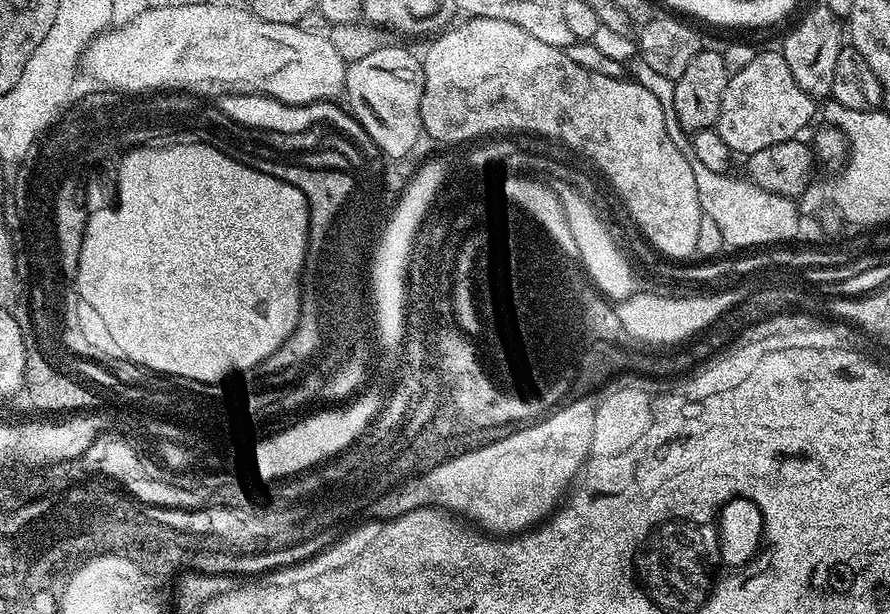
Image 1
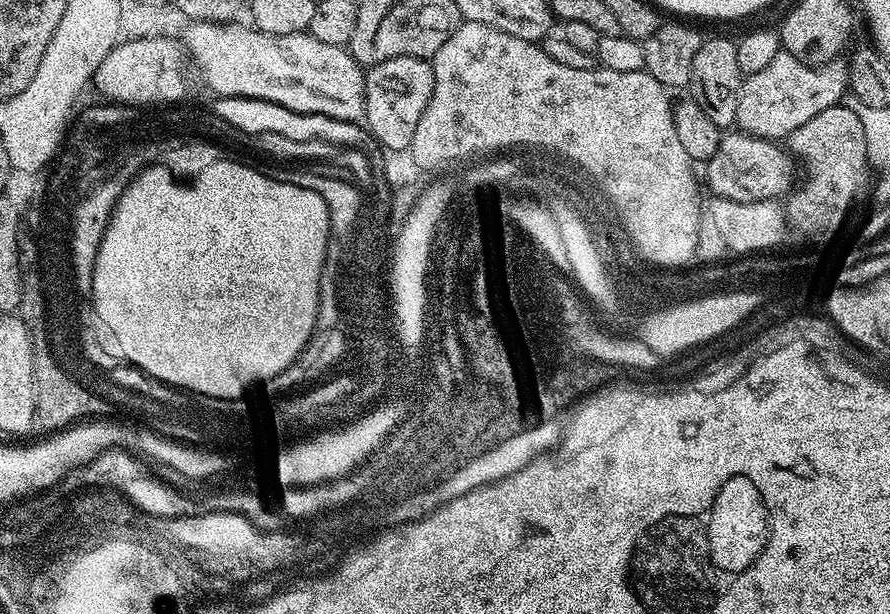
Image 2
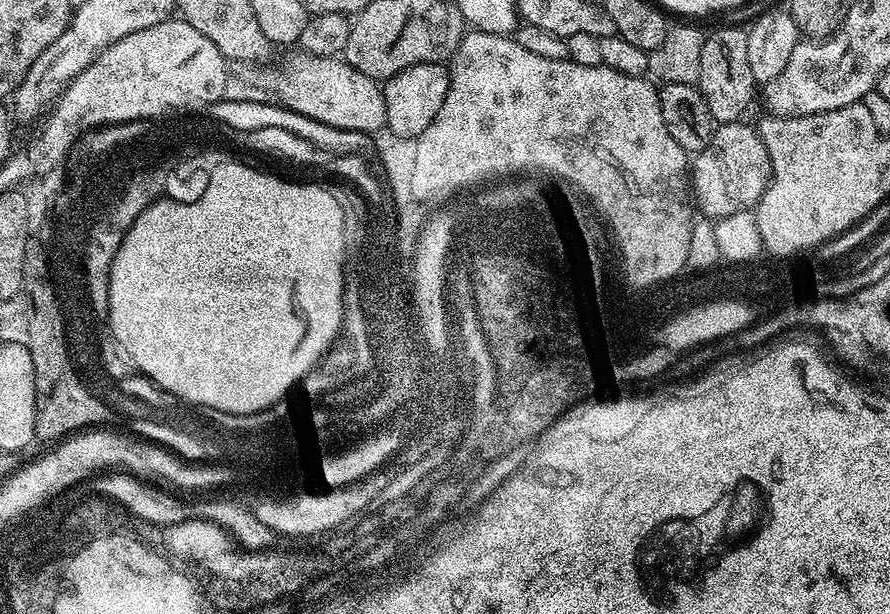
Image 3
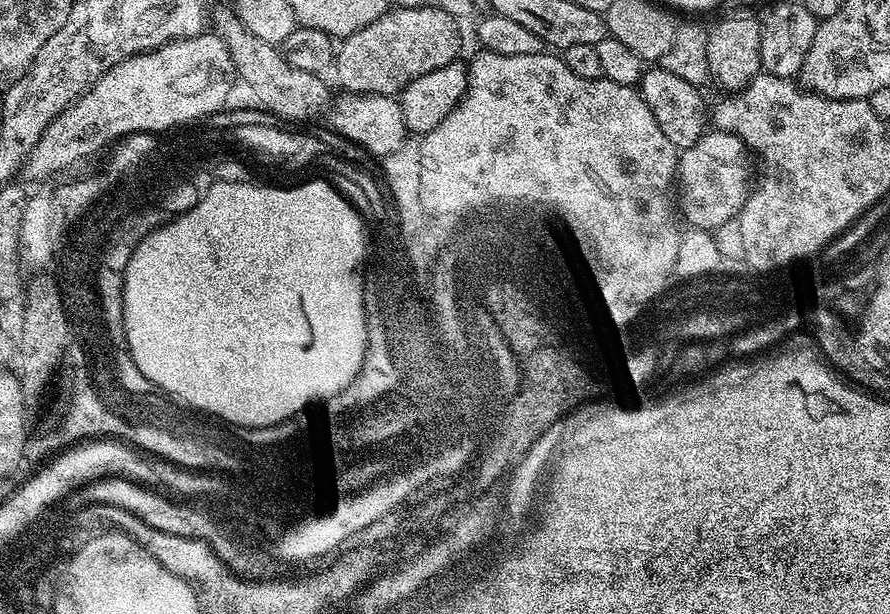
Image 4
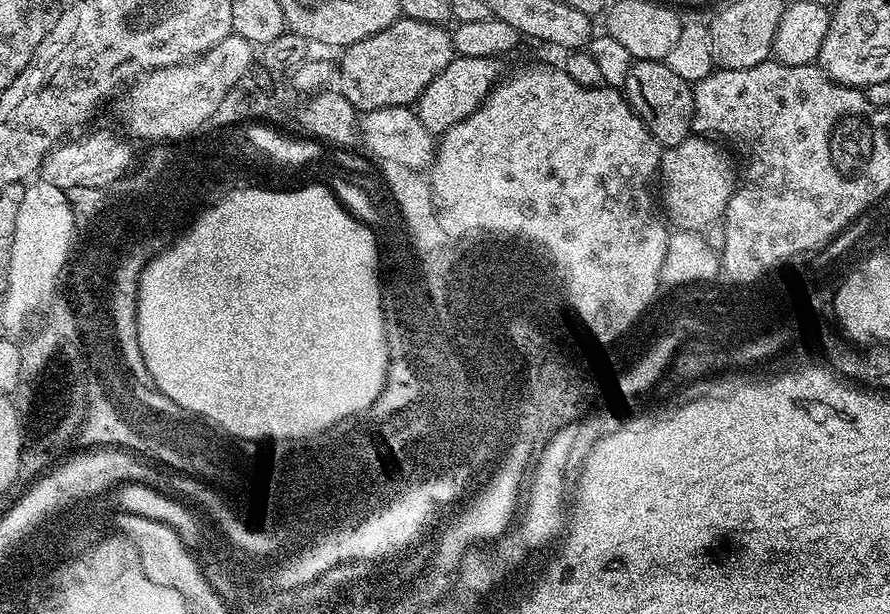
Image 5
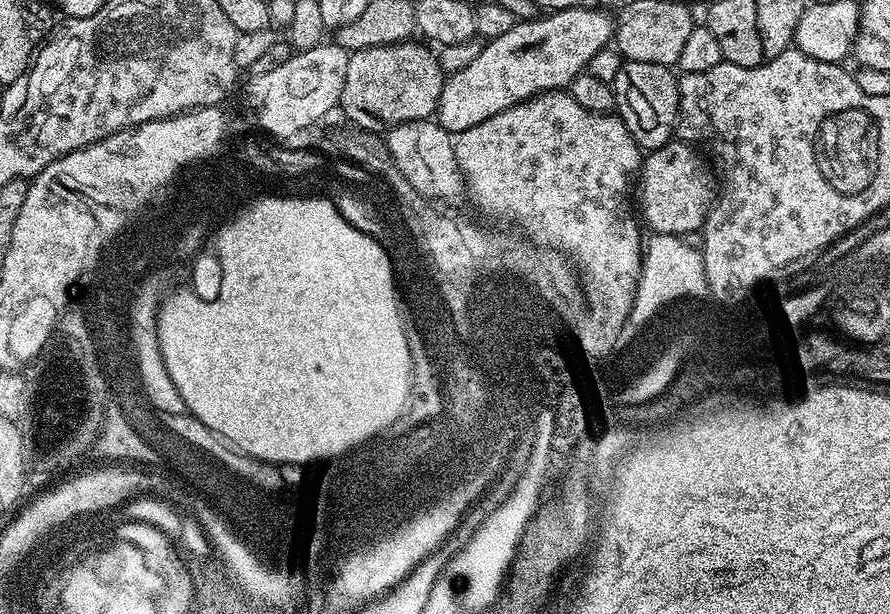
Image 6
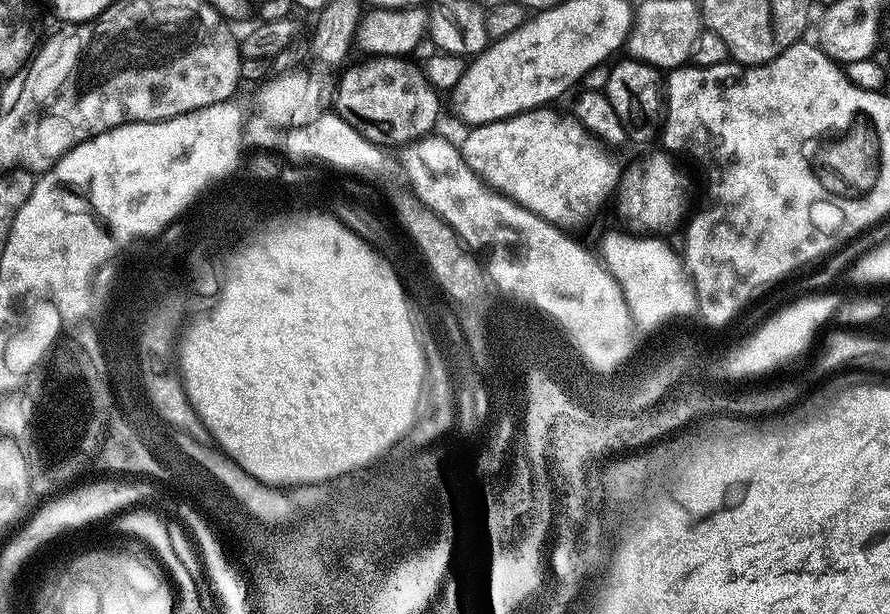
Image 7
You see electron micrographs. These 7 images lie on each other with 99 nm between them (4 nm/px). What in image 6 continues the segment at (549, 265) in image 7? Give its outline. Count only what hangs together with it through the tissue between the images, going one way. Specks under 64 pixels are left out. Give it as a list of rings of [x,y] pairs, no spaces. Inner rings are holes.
[[[435,119],[406,122],[397,128],[389,128],[386,143],[395,167],[414,190],[433,201],[452,200],[465,191],[464,176],[458,166],[453,133],[447,132]]]

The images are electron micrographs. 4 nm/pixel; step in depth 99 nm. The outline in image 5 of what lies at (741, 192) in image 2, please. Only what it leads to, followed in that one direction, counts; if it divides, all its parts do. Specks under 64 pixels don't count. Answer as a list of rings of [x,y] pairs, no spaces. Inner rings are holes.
[[[689,134],[677,148],[663,149],[658,192],[662,197],[663,215],[673,229],[703,233],[711,220],[719,221],[723,217],[732,193],[738,187],[738,172],[732,169],[731,158],[715,143],[719,144],[715,139]]]

